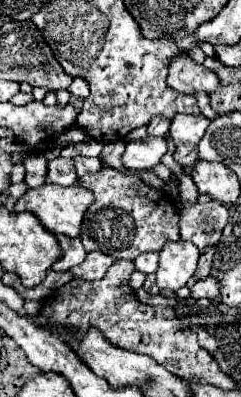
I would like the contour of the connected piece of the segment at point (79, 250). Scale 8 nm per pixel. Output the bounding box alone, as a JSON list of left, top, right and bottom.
[51,234,87,272]

